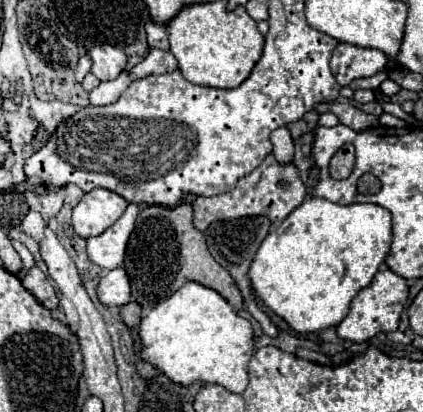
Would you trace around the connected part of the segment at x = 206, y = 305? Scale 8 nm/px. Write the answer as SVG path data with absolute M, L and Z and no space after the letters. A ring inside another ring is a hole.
M186 282L174 296L152 308L140 322L138 328L142 342L142 360L156 366L166 374L174 384L190 386L194 382L202 384L220 384L230 392L242 392L248 384L248 362L254 354L254 334L248 320L238 316L234 308L212 288L206 288L196 282Z

